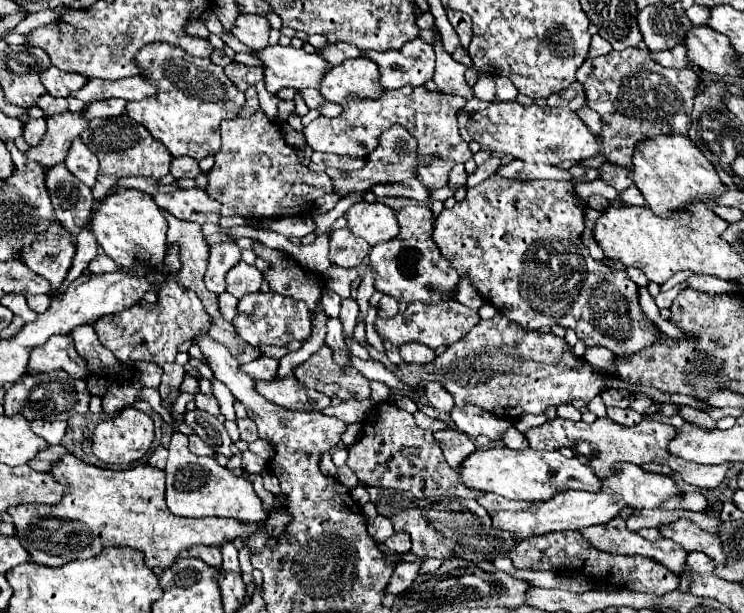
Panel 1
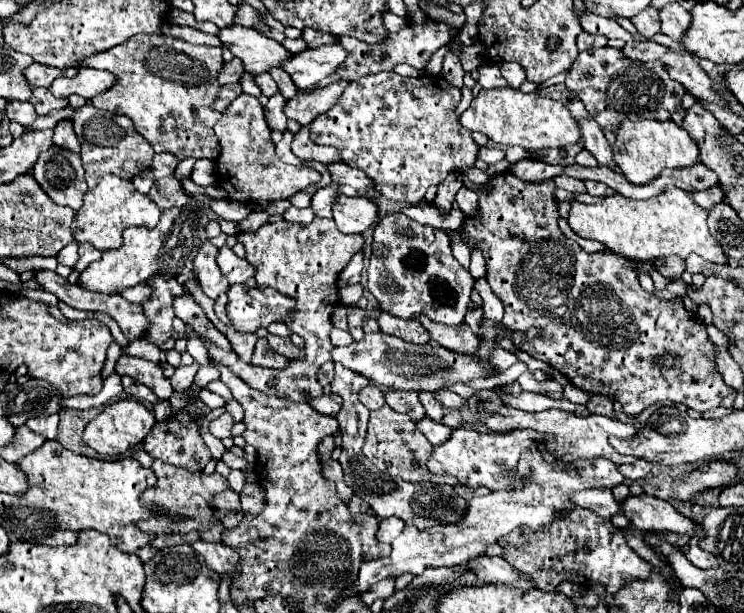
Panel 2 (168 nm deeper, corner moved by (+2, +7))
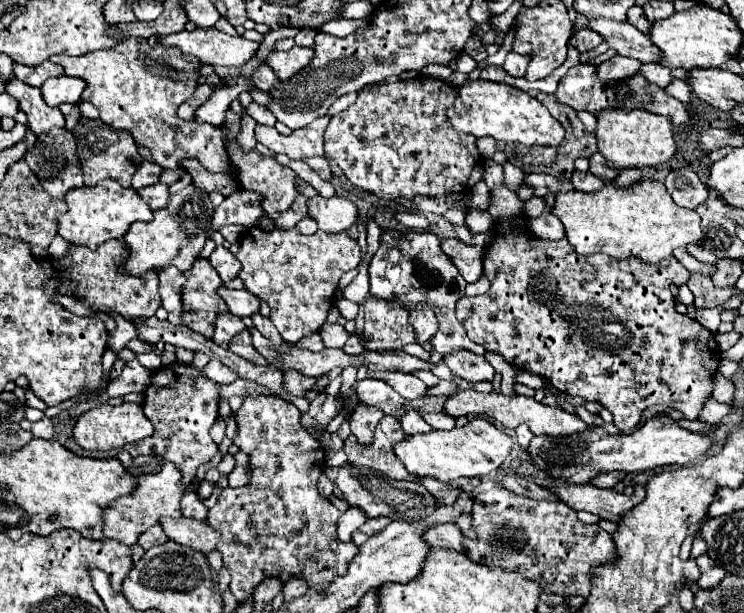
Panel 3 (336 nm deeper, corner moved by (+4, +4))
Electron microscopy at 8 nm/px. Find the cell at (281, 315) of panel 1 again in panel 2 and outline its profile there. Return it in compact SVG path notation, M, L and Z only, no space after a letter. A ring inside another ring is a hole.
M234 284L228 290L228 318L242 332L256 332L270 322L284 322L294 308L294 300L272 288L250 288Z

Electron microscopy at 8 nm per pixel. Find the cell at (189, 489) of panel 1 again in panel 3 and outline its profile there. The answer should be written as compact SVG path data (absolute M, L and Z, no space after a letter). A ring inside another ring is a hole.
M136 457L132 461L132 467L128 467L128 469L138 473L138 487L136 487L136 491L132 491L132 495L126 495L124 499L116 499L116 503L112 503L112 507L108 507L108 513L104 519L106 521L104 535L108 539L116 539L120 543L134 545L138 541L138 537L152 525L160 523L162 517L172 517L172 519L182 517L180 501L190 491L190 487L182 481L182 473L178 471L178 467L160 457Z

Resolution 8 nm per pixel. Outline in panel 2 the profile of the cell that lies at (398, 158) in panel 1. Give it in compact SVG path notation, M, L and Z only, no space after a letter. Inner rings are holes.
M326 186L326 188L318 190L318 192L312 196L310 208L314 210L314 214L316 214L318 218L330 218L336 196L338 196L338 192L336 192L332 186Z

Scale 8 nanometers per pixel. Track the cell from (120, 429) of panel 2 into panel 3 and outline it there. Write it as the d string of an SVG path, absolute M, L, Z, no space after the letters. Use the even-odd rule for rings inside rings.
M122 403L122 405L100 405L86 413L82 413L74 425L74 439L82 449L88 451L112 451L122 449L126 443L136 443L154 433L152 423L146 419L142 405L138 403Z

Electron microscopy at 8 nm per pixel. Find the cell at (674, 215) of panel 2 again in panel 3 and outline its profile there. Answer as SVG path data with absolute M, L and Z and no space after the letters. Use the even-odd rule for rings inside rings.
M646 179L630 189L618 189L606 183L596 193L558 193L554 215L562 221L566 239L580 255L606 253L616 259L634 255L648 263L660 263L662 259L670 259L678 247L702 247L704 239L700 229L700 215L696 211L678 207L664 183L652 179Z

